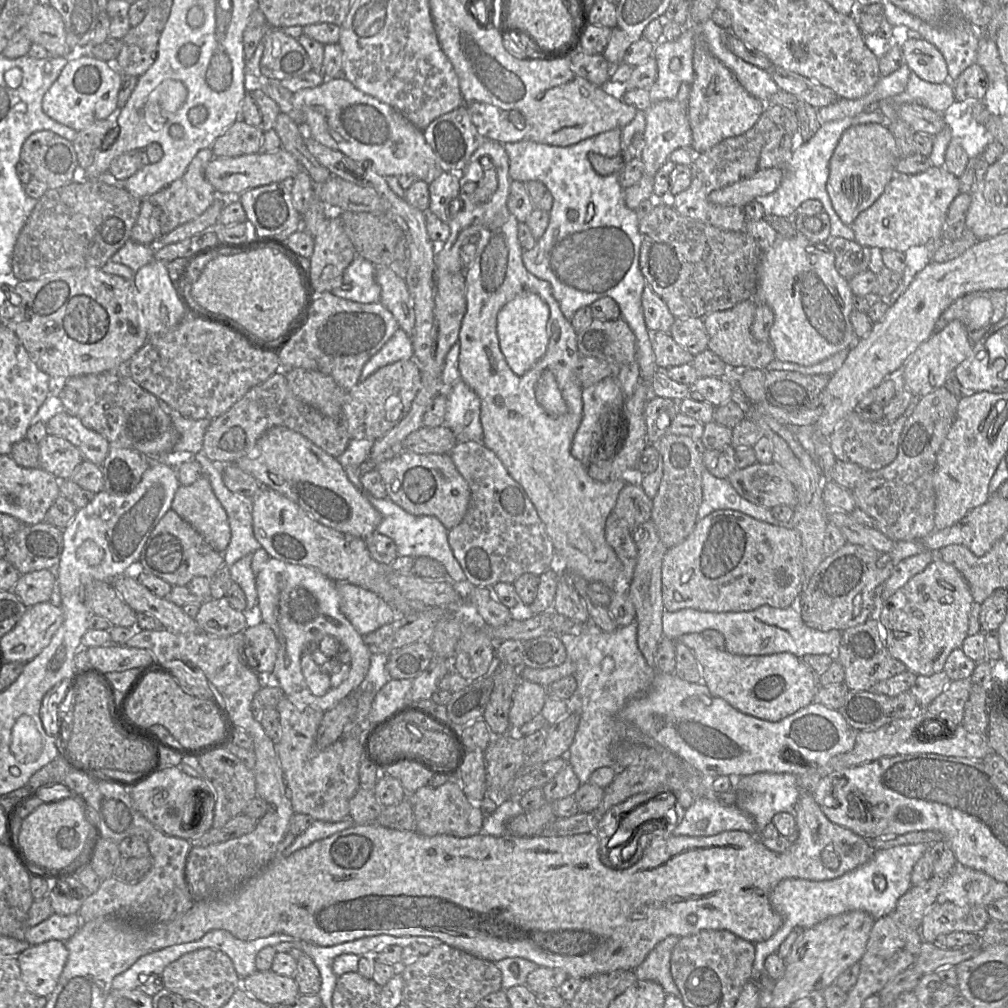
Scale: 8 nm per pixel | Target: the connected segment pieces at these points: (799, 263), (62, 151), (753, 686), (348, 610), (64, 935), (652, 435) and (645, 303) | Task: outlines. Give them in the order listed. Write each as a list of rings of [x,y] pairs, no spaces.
[[[777,233],[774,244],[763,251],[758,268],[758,286],[755,301],[765,303],[774,313],[769,340],[776,359],[802,366],[820,363],[839,351],[852,348],[859,340],[853,330],[850,314],[853,311],[853,293],[835,269],[835,257],[825,243],[815,243],[797,233],[787,239]]]
[[[48,130],[34,132],[24,141],[19,163],[28,169],[32,179],[46,183],[49,188],[62,187],[71,183],[74,170],[78,166],[72,142]]]
[[[700,633],[685,634],[677,641],[688,647],[697,660],[701,672],[702,683],[713,696],[722,698],[736,710],[770,722],[778,722],[798,710],[808,706],[814,701],[815,694],[820,687],[818,676],[814,671],[792,653],[782,652],[770,655],[741,656],[712,647]]]
[[[336,582],[340,611],[364,636],[394,621],[391,606],[375,593],[360,586]]]
[[[79,913],[67,916],[53,914],[40,924],[27,929],[24,939],[30,945],[39,945],[50,940],[66,942],[82,924]]]
[[[651,397],[648,400],[644,409],[648,444],[656,445],[668,433],[671,421],[679,413],[677,402],[662,397]]]
[[[647,284],[642,292],[641,304],[647,329],[650,332],[668,333],[675,317],[665,302]]]

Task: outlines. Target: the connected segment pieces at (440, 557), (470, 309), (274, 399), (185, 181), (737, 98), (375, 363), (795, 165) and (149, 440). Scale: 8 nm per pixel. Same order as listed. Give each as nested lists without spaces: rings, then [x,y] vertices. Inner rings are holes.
[[[359,466],[345,467],[345,472],[350,482],[358,491],[372,504],[372,506],[381,514],[382,520],[377,526],[376,531],[392,539],[397,547],[399,556],[412,558],[428,557],[439,561],[446,569],[447,579],[453,584],[466,582],[465,574],[455,559],[453,552],[448,544],[448,531],[442,523],[433,516],[414,516],[401,507],[393,503],[390,499],[375,498],[368,492],[360,481],[361,474]]]
[[[484,138],[483,142],[480,144],[480,146],[473,152],[471,155],[470,159],[468,160],[467,164],[465,167],[459,172],[459,186],[460,186],[460,200],[463,202],[463,207],[460,209],[458,212],[452,213],[452,218],[450,220],[449,227],[450,227],[450,235],[448,239],[443,243],[438,245],[437,252],[435,254],[435,272],[436,275],[447,275],[449,273],[456,273],[460,271],[465,271],[465,283],[466,283],[466,313],[463,317],[460,332],[459,332],[459,343],[460,343],[460,354],[458,358],[458,369],[460,372],[460,377],[461,380],[468,385],[469,388],[471,388],[476,395],[479,397],[480,402],[481,402],[481,408],[480,408],[480,422],[482,425],[483,429],[483,438],[482,438],[482,443],[485,447],[487,447],[489,450],[491,450],[493,453],[497,455],[497,457],[500,459],[504,467],[506,468],[507,472],[509,475],[522,487],[524,490],[525,494],[533,504],[537,515],[541,522],[543,523],[545,527],[545,531],[550,538],[552,545],[554,547],[555,551],[555,572],[557,573],[558,576],[561,576],[565,572],[575,574],[578,576],[581,576],[585,580],[587,580],[589,583],[590,582],[600,582],[604,584],[611,593],[611,602],[607,606],[607,610],[617,627],[625,626],[630,624],[635,620],[635,608],[634,605],[630,599],[629,596],[629,582],[627,578],[625,577],[625,574],[622,570],[621,562],[619,558],[617,557],[615,551],[613,548],[606,542],[605,539],[605,533],[604,533],[604,527],[605,527],[605,520],[607,516],[612,512],[618,494],[620,490],[623,488],[625,485],[625,480],[626,479],[632,479],[632,475],[629,475],[625,478],[620,478],[616,479],[613,481],[609,482],[600,482],[592,479],[588,472],[586,465],[583,464],[581,461],[577,460],[571,455],[570,449],[571,449],[571,444],[573,437],[581,423],[582,419],[582,386],[579,383],[579,380],[576,376],[576,367],[578,364],[578,361],[580,359],[580,354],[578,352],[577,348],[577,333],[575,329],[572,327],[570,321],[565,318],[563,313],[560,310],[559,303],[556,301],[556,299],[552,295],[552,290],[550,284],[542,280],[540,278],[537,278],[534,276],[532,273],[530,273],[524,266],[523,261],[522,261],[522,253],[523,253],[523,248],[520,245],[519,239],[518,239],[518,224],[519,221],[515,218],[515,216],[509,211],[507,207],[507,200],[508,200],[508,195],[509,195],[509,190],[510,190],[510,184],[511,184],[511,178],[509,176],[509,157],[505,151],[505,148],[502,143],[491,140],[489,138]],[[482,157],[488,157],[492,164],[494,165],[497,173],[497,179],[498,179],[498,185],[497,189],[495,192],[492,194],[492,196],[486,201],[486,202],[476,202],[474,199],[473,194],[471,193],[466,193],[466,184],[468,182],[478,182],[482,176],[483,176],[483,167],[481,165],[480,159]],[[472,233],[479,233],[479,241],[477,242],[477,250],[476,250],[476,255],[473,260],[473,263],[466,269],[464,269],[464,266],[462,264],[461,258],[460,258],[460,249],[461,246],[463,245],[465,238],[469,236]],[[527,293],[533,293],[538,295],[548,306],[549,308],[549,319],[547,322],[547,333],[548,333],[548,345],[547,349],[544,353],[544,355],[540,358],[540,360],[532,367],[530,368],[527,372],[525,372],[522,375],[517,375],[515,374],[509,365],[506,362],[506,359],[500,349],[499,345],[499,339],[497,335],[497,316],[499,311],[502,309],[502,307],[507,304],[509,301],[513,300],[515,297],[520,296],[522,294],[527,294]],[[544,371],[550,371],[553,373],[555,376],[558,388],[562,394],[563,399],[565,400],[567,404],[567,412],[561,416],[551,416],[549,415],[537,402],[536,399],[536,386],[539,378],[543,374]]]
[[[278,370],[264,382],[249,389],[226,412],[211,420],[204,434],[202,452],[209,460],[218,464],[236,463],[237,460],[245,457],[254,449],[258,439],[266,431],[275,426],[283,426],[302,434],[335,459],[344,453],[349,442],[352,440],[340,421],[335,421],[323,415],[315,408],[298,399],[287,384],[285,370]]]
[[[211,148],[201,149],[180,178],[141,200],[140,212],[131,230],[131,240],[154,247],[162,236],[200,216],[219,196],[205,178],[205,168],[213,158]]]
[[[695,32],[693,51],[694,80],[690,85],[687,101],[687,116],[692,132],[690,150],[701,154],[721,141],[744,134],[751,129],[766,103],[750,95],[738,82],[734,74],[708,50],[705,39]]]
[[[400,327],[388,342],[364,365],[359,382],[365,381],[378,369],[401,360],[414,359],[412,338]]]
[[[878,110],[873,113],[861,112],[854,117],[823,123],[810,140],[805,143],[796,143],[788,161],[781,166],[783,177],[779,187],[771,194],[755,199],[763,207],[764,215],[775,215],[787,219],[798,210],[804,201],[818,200],[823,206],[823,212],[829,217],[829,237],[832,239],[841,237],[855,241],[851,226],[843,224],[835,213],[826,191],[826,184],[829,176],[830,158],[843,132],[851,126],[868,123],[885,124],[887,122]]]
[[[110,370],[67,378],[62,380],[59,398],[64,412],[77,417],[85,427],[103,435],[109,444],[136,450],[150,462],[170,452],[178,441],[178,432],[168,409],[127,373]]]

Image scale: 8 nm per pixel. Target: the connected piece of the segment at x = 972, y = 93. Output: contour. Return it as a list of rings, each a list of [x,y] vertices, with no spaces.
[[[976,63],[966,68],[954,81],[953,91],[955,100],[982,101],[989,86],[986,72]]]

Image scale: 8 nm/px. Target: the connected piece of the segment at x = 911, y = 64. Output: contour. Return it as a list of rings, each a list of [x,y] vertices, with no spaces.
[[[907,39],[901,47],[904,64],[920,79],[940,84],[946,81],[948,69],[940,51],[924,39]]]

